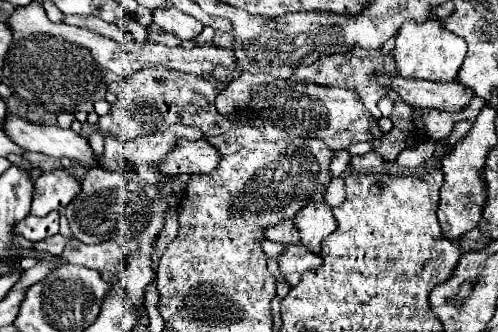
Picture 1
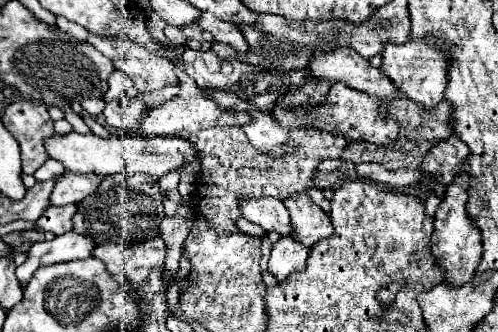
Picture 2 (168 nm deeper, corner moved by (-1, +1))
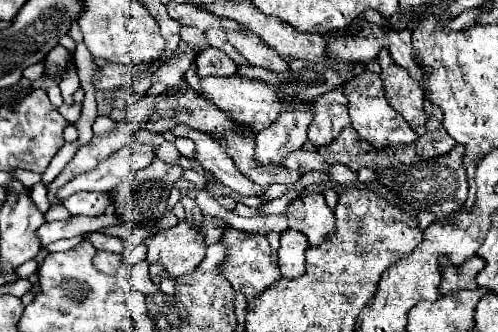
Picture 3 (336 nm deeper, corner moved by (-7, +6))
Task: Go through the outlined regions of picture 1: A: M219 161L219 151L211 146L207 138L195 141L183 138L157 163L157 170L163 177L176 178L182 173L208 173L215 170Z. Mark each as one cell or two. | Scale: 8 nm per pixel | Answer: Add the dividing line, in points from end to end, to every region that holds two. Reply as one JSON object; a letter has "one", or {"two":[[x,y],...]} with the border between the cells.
{"A":"one"}

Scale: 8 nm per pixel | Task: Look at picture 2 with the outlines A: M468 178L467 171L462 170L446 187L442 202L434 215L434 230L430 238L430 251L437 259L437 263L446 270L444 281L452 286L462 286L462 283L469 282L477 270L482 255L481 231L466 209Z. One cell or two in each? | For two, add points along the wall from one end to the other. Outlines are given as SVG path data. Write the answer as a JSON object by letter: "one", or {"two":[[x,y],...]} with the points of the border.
{"A":"one"}

